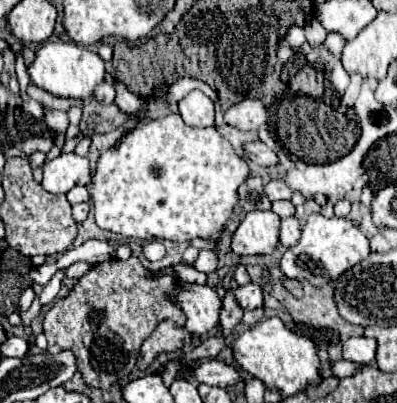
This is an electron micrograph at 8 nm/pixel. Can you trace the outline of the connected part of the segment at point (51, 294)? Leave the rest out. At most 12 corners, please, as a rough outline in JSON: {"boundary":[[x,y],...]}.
{"boundary":[[66,269],[57,271],[39,295],[43,306],[51,305]]}

